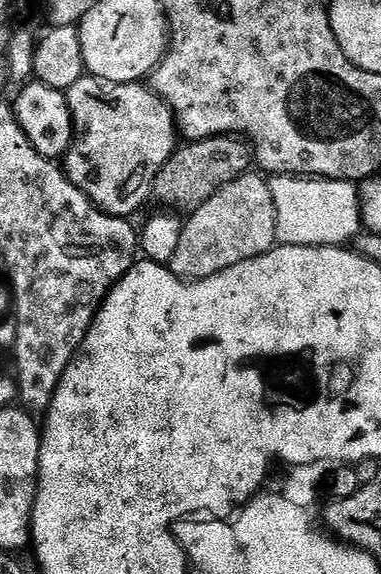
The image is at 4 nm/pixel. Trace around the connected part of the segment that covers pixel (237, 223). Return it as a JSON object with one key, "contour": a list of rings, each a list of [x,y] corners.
{"contour":[[[248,173],[233,179],[215,193],[211,201],[201,203],[185,227],[185,240],[179,246],[175,266],[181,275],[205,279],[228,267],[237,267],[248,259],[257,259],[272,249],[277,237],[277,210],[273,187],[260,179],[260,174]]]}

